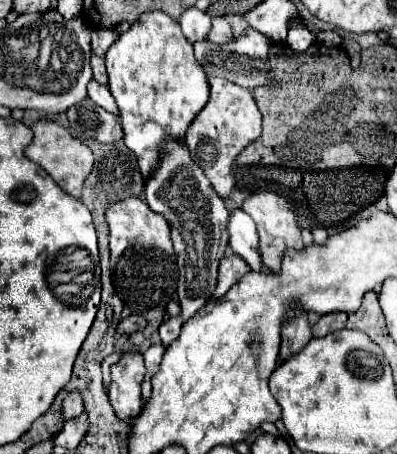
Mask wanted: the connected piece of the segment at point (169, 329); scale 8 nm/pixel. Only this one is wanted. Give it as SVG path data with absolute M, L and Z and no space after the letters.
M174 316L174 318L168 318L166 322L162 322L162 324L160 324L162 344L164 344L164 346L172 344L172 342L178 338L180 328L182 328L182 318L180 318L180 316Z

